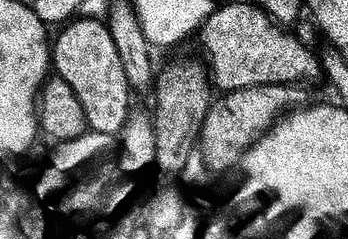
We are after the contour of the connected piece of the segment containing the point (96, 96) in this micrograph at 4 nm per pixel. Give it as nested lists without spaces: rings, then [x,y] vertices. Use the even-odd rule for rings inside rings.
[[[82,16],[69,21],[60,31],[60,36],[57,40],[55,37],[52,44],[55,73],[74,90],[91,131],[119,135],[130,115],[132,89],[128,85],[120,51],[107,23]]]

